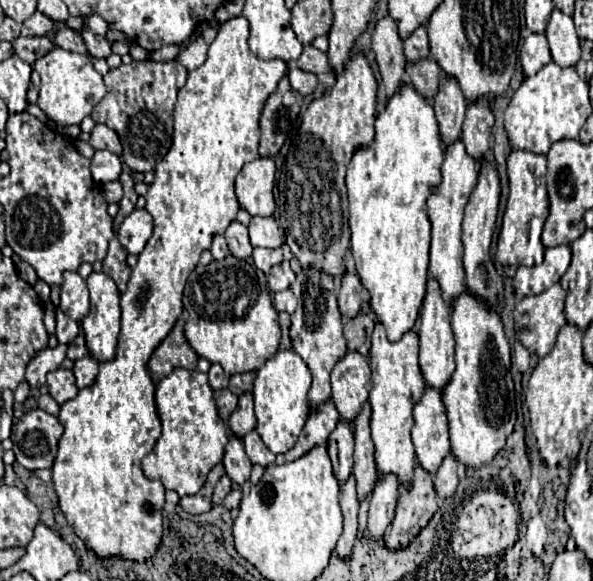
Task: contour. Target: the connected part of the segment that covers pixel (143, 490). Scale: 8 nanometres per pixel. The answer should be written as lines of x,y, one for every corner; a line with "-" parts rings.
235,16
221,24
217,38
209,44
207,60
199,68
189,72
187,84
179,90
175,104
175,134
167,156
155,168
155,182
147,192
145,210
155,220
153,236
147,240
145,250
129,278
127,292
121,294
121,332
119,346
113,360
99,364
99,376
91,388
79,390
79,394
65,402
59,412
59,422
65,432
59,440
59,452
53,464
53,486
59,498
59,508
75,534
95,552
97,558
127,558
147,560
151,558
163,536
163,504
165,488
159,480
147,480
141,470
141,458
153,450
161,436
161,420
155,408
155,384
145,368
153,348
171,332
177,316
183,310
181,296
189,272
199,262
203,250
211,248
215,234
223,234
235,220
239,202
235,196
235,176
249,160
257,158
259,146
259,116
265,100
277,90
277,80
285,76
287,64
283,60
261,60
249,46
249,22
243,16

